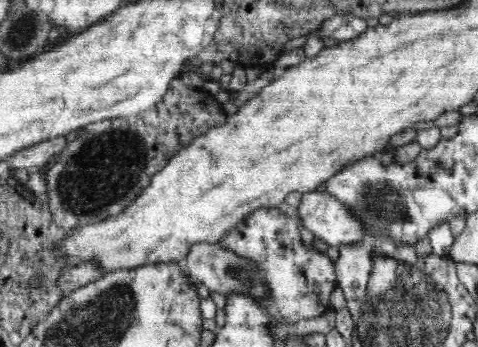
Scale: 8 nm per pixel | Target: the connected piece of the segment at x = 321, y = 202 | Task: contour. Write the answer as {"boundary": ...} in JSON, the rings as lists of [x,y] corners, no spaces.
{"boundary":[[[316,190],[302,194],[295,212],[304,227],[328,247],[355,244],[365,236],[348,209],[328,193]]]}

